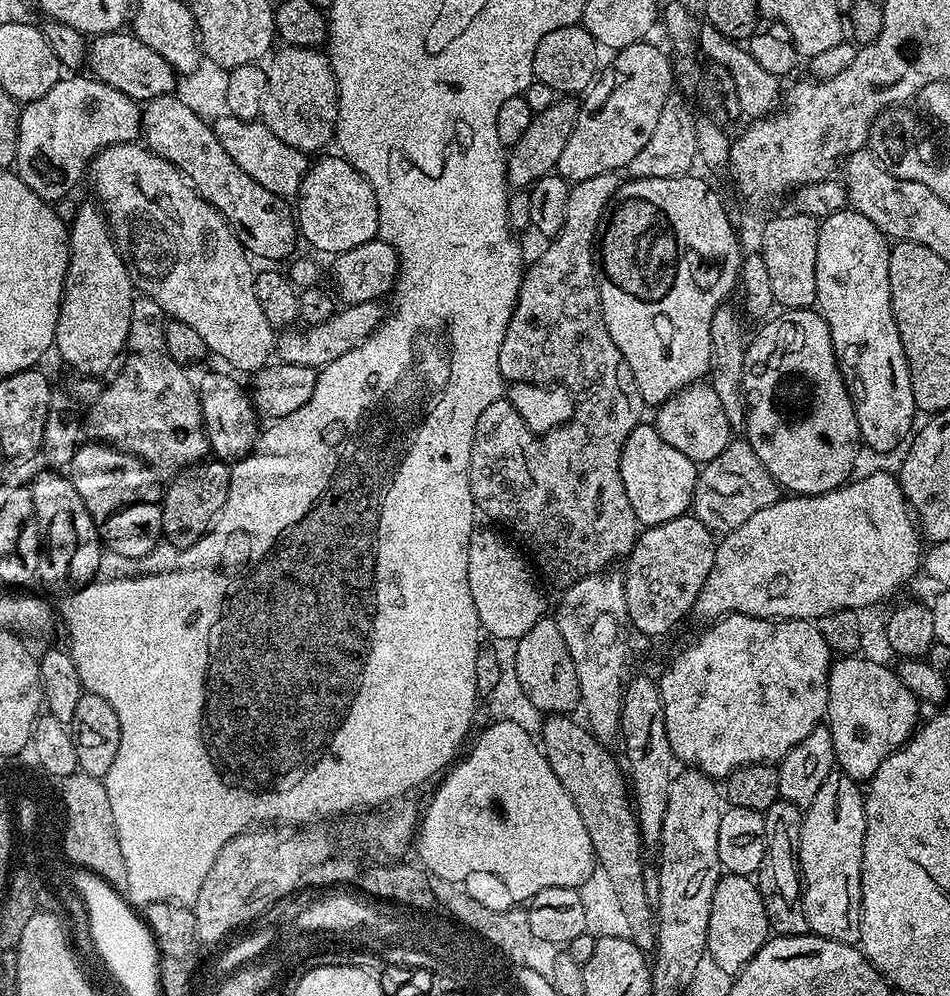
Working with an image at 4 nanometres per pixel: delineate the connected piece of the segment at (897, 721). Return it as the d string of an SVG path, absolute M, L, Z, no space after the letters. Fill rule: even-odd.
M848 654L831 661L828 670L828 711L826 713L827 735L832 741L834 764L840 772L857 782L871 781L873 774L891 753L896 752L912 739L918 728L916 720L916 696L906 686L891 667L876 660L863 660L863 655Z

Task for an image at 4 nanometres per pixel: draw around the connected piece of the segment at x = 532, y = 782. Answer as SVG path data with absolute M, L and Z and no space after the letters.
M496 720L466 752L443 773L436 793L429 798L424 821L421 819L418 824L414 848L424 848L424 860L432 868L450 874L453 881L467 881L467 876L479 872L497 876L516 902L527 902L547 888L579 890L590 874L597 871L596 852L586 826L582 826L578 806L574 806L566 786L558 782L537 737L515 722Z

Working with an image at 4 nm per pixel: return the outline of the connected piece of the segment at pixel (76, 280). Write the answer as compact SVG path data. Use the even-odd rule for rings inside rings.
M95 203L82 205L76 217L70 220L68 251L64 297L56 313L54 348L74 371L84 376L100 376L112 363L115 365L125 351L134 289L120 251L112 240L108 220Z

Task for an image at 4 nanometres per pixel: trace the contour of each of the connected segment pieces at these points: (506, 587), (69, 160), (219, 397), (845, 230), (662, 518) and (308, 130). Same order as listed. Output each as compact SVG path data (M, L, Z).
M473 530L468 543L468 581L470 582L470 598L474 598L474 607L480 619L481 629L489 632L492 638L510 638L517 641L539 620L545 619L544 592L536 585L532 577L533 569L524 565L524 560L496 532L480 532Z
M84 74L65 75L54 86L50 86L50 90L42 94L42 98L27 101L20 108L14 171L22 182L26 182L26 186L30 186L30 190L34 190L34 194L49 202L62 199L79 180L83 181L92 158L103 148L115 144L131 144L139 141L142 136L142 108L137 101L122 94L122 90L114 90L114 86L106 86L91 75L80 75Z
M212 372L198 382L200 413L203 415L204 432L207 435L209 451L213 457L233 464L249 455L259 437L258 414L249 396L230 376Z
M845 210L820 220L815 307L830 330L840 372L844 375L844 383L848 385L848 393L852 395L863 447L873 448L876 452L888 452L900 443L903 445L913 431L912 419L918 416L914 390L910 386L910 370L902 350L902 338L898 334L890 298L889 251L889 237L880 232L878 226L874 226L874 222L870 222L870 218L861 212Z
M641 422L636 425L634 430L630 430L630 434L622 446L620 464L622 486L626 486L626 498L630 498L630 506L641 525L651 526L662 522L670 522L670 518L683 516L691 509L692 495L696 489L698 465L690 458L686 458L686 454L674 450L674 446L670 446L670 442L666 442L662 438L662 434L658 434L658 430L651 423Z
M284 46L281 49L281 52L277 51L266 64L268 85L262 123L271 132L278 134L278 138L282 138L286 146L294 146L305 154L319 153L324 150L319 148L333 143L336 134L340 93L336 90L332 61L319 47Z

